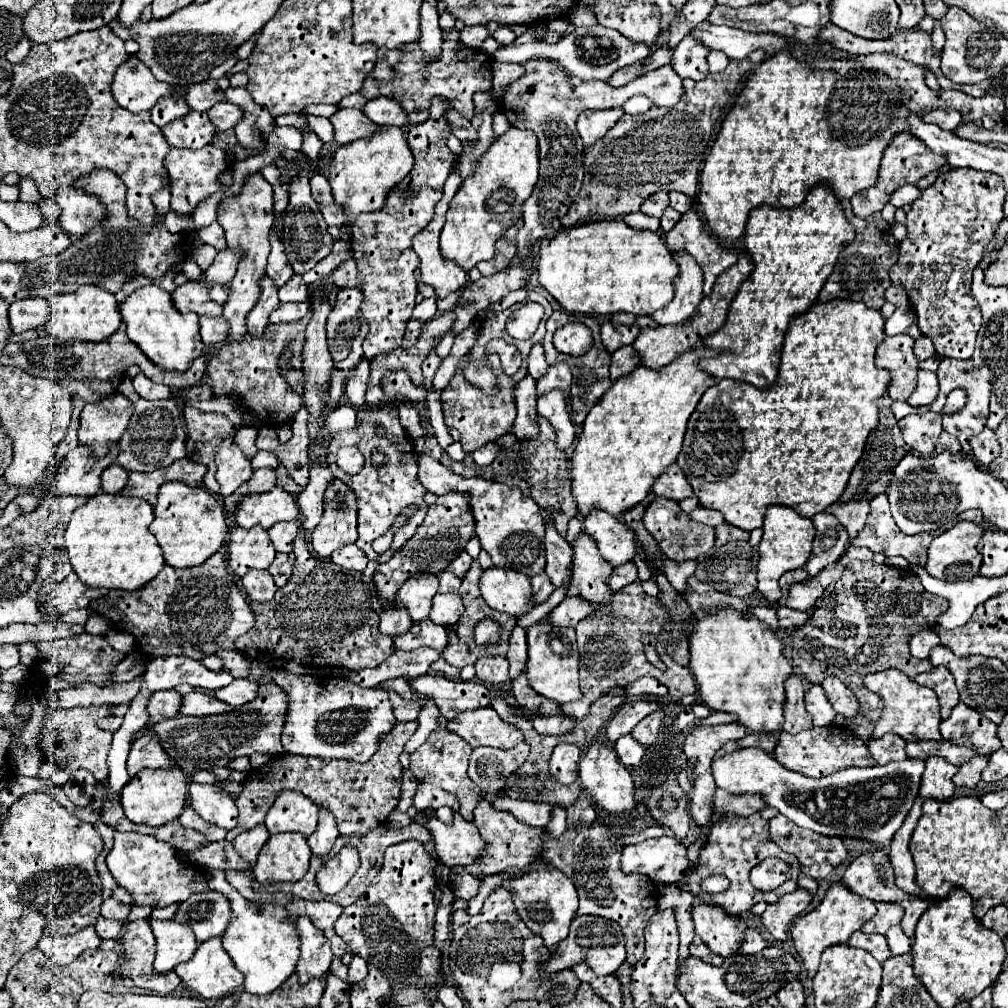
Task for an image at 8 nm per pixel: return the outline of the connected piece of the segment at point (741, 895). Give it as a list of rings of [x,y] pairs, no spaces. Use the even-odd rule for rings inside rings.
[[[728,813],[728,815],[722,815],[722,817],[714,823],[714,827],[712,827],[712,831],[710,831],[710,835],[708,835],[708,845],[700,851],[700,865],[698,865],[696,871],[692,871],[692,873],[688,875],[688,889],[690,889],[690,893],[702,897],[704,901],[714,901],[714,903],[718,903],[718,905],[724,907],[730,915],[740,915],[740,913],[744,913],[744,911],[750,911],[750,907],[752,907],[754,903],[758,903],[758,901],[768,901],[768,903],[771,901],[771,903],[775,903],[784,893],[796,891],[796,887],[798,887],[798,885],[796,885],[798,875],[800,875],[800,863],[798,863],[798,859],[796,859],[794,855],[790,855],[790,853],[784,853],[776,843],[770,841],[768,821],[764,821],[764,819],[760,817],[760,813],[754,813],[754,815],[750,815],[750,817],[738,817],[738,815]],[[772,855],[790,861],[790,865],[792,865],[792,877],[790,877],[784,885],[776,887],[776,891],[762,893],[762,891],[758,891],[758,889],[750,883],[750,869],[752,869],[754,865],[758,865],[760,861],[764,861],[766,857],[772,857]],[[708,875],[728,875],[728,879],[730,879],[728,889],[722,891],[722,893],[718,893],[718,895],[712,895],[712,899],[710,899],[710,895],[706,895],[706,893],[700,889],[700,881],[702,881],[704,877],[708,877]]]

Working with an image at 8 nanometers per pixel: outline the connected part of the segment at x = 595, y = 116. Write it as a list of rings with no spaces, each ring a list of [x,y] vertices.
[[[612,107],[612,109],[594,109],[594,111],[584,111],[578,117],[578,131],[584,141],[584,145],[592,145],[592,141],[598,141],[604,137],[608,129],[616,125],[616,121],[624,115],[622,107]]]

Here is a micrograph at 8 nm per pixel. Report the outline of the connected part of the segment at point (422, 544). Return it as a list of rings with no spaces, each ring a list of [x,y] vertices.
[[[446,493],[438,497],[438,501],[428,507],[424,523],[416,531],[416,537],[412,537],[412,541],[406,541],[404,549],[400,549],[400,553],[394,553],[388,563],[378,565],[374,573],[374,583],[380,597],[392,601],[400,585],[412,575],[420,575],[420,573],[440,575],[446,569],[446,565],[452,561],[452,557],[464,551],[464,545],[472,535],[474,535],[474,521],[472,521],[468,497],[462,493]]]

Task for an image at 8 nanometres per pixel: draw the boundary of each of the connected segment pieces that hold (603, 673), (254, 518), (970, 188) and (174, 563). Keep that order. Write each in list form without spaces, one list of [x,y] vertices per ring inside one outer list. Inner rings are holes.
[[[634,581],[632,585],[626,585],[624,589],[620,589],[618,593],[614,593],[612,601],[608,607],[588,615],[586,619],[582,619],[576,625],[576,639],[578,639],[578,653],[580,653],[580,691],[582,691],[582,699],[578,703],[564,703],[560,705],[560,709],[574,719],[582,719],[590,705],[602,697],[604,693],[608,693],[610,689],[618,687],[618,685],[626,685],[636,681],[642,675],[652,675],[656,677],[664,687],[668,687],[668,693],[674,699],[680,699],[684,695],[692,695],[696,693],[696,685],[694,679],[690,675],[690,669],[676,665],[664,651],[664,645],[658,643],[656,651],[658,657],[662,659],[662,663],[666,665],[666,671],[662,673],[660,669],[656,669],[654,665],[650,665],[644,657],[644,649],[642,649],[642,641],[640,637],[644,633],[652,633],[658,635],[662,631],[662,623],[668,619],[664,607],[660,605],[658,597],[650,597],[642,591],[640,581]]]
[[[274,487],[266,493],[244,495],[234,509],[236,523],[244,529],[262,525],[270,529],[278,521],[292,521],[298,515],[298,505],[294,495],[286,493],[282,487]]]
[[[950,169],[938,175],[938,179],[920,193],[920,197],[912,203],[910,213],[906,215],[908,237],[900,243],[900,255],[896,265],[890,269],[892,285],[902,285],[908,293],[908,301],[916,313],[918,327],[922,335],[930,337],[934,349],[940,357],[968,359],[972,357],[976,333],[980,329],[980,305],[972,299],[970,281],[972,271],[982,259],[984,247],[992,241],[994,231],[998,229],[1004,213],[1004,197],[1006,189],[998,175],[982,173],[974,169]]]
[[[172,481],[158,491],[158,505],[154,507],[156,519],[150,525],[152,535],[164,551],[164,559],[170,567],[184,569],[202,565],[210,555],[218,553],[228,539],[228,523],[222,505],[204,487],[188,487]]]

